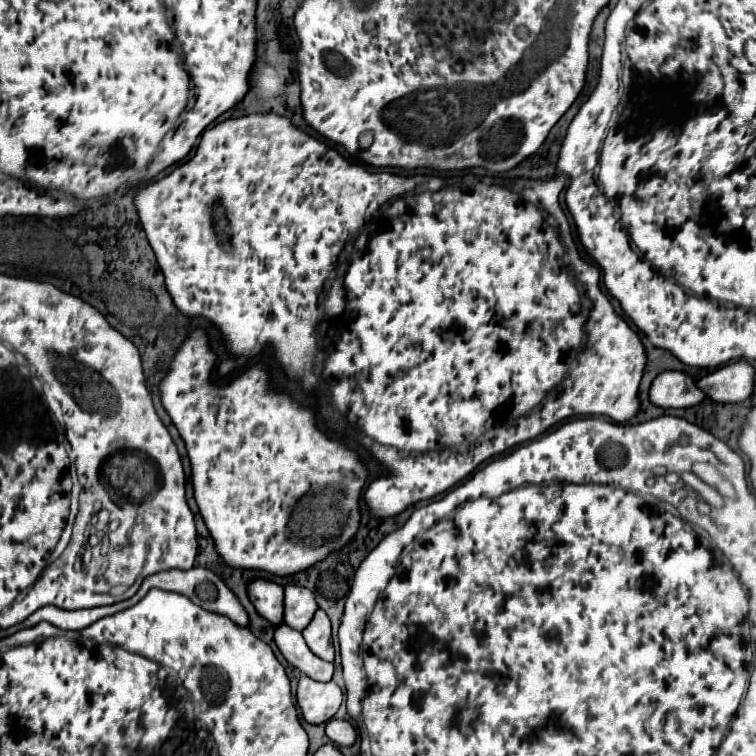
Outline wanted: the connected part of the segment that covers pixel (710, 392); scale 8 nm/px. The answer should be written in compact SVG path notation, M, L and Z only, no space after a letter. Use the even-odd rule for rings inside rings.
M735 362L703 376L697 386L713 402L743 402L753 392L753 368L747 362Z

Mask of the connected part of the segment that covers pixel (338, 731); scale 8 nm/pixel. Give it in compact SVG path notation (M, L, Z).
M337 718L327 722L327 736L335 746L353 746L357 740L357 732L351 726L351 722L337 720Z

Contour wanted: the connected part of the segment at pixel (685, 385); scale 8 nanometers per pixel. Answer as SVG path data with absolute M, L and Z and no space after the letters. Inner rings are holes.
M661 372L649 388L649 400L659 408L689 408L703 398L703 392L695 388L693 378L683 372Z

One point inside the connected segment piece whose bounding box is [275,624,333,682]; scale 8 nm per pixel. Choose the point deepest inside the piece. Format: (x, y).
(291, 643)

